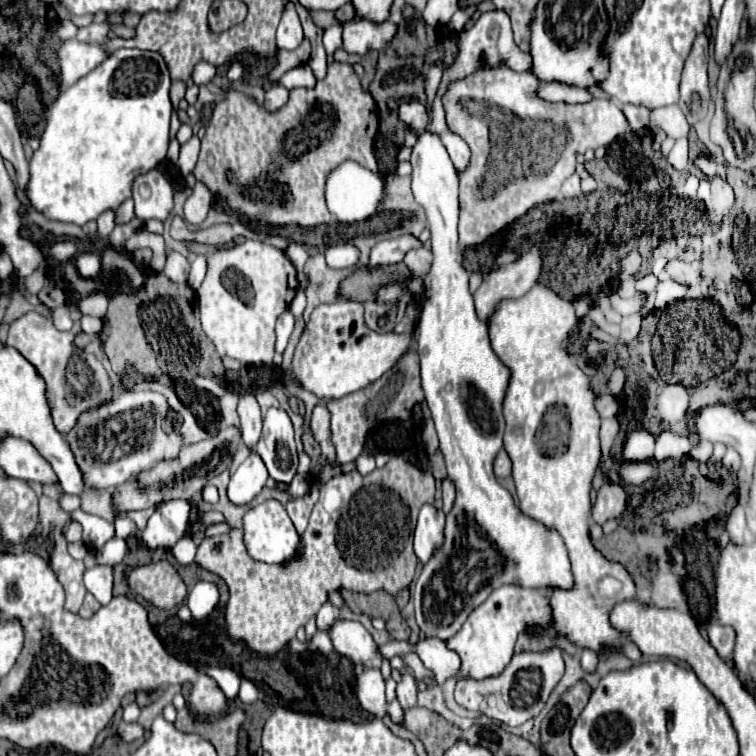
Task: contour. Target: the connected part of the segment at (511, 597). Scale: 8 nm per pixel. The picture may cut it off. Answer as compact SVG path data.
M503 585L495 589L485 603L481 603L465 621L461 631L447 639L449 649L457 651L461 655L461 677L473 677L483 679L491 675L499 675L511 661L513 649L517 643L517 635L525 633L527 627L541 627L549 631L553 637L555 631L551 631L549 621L549 597L543 595L539 589L523 589L519 585Z

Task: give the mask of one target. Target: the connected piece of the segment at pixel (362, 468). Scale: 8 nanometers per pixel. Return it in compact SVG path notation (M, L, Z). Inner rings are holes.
M361 453L355 463L357 463L357 471L363 473L363 475L367 475L375 469L375 457L367 455L367 453Z

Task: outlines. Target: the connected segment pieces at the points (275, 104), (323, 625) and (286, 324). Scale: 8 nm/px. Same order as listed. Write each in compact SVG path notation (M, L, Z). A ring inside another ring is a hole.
M273 85L273 87L269 87L267 89L267 93L265 93L265 109L269 109L269 111L277 111L279 107L283 107L285 103L287 103L287 97L289 97L289 91L285 89L285 87L281 87L281 85Z
M327 601L327 603L319 609L319 613L317 613L317 629L327 631L337 617L339 617L339 609Z
M285 309L281 313L281 317L277 319L277 329L275 329L277 331L277 345L275 345L275 351L277 353L283 353L285 351L287 341L289 341L291 333L293 333L293 325L295 325L295 317L291 315L289 309Z

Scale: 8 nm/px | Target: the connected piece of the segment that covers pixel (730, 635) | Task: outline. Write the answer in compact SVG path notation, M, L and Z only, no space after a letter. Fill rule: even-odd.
M711 619L707 623L707 635L709 635L709 641L721 659L727 659L733 653L735 631L731 627L723 627L715 619Z

